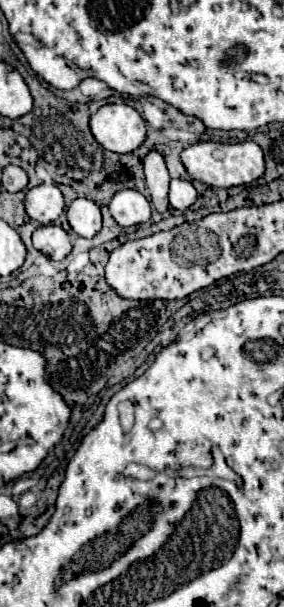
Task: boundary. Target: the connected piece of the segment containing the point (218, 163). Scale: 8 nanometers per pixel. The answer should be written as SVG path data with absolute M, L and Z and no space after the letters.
M246 140L238 144L220 142L196 142L182 152L182 162L192 180L200 180L214 188L232 188L240 184L250 184L264 174L264 156L256 142Z

